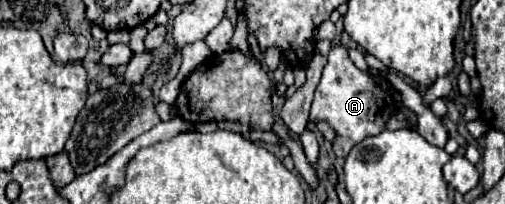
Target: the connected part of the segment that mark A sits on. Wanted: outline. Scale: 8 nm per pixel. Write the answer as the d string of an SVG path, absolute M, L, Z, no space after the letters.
M332 47L330 55L328 55L328 61L324 65L324 71L322 71L322 79L316 87L316 93L314 93L314 103L312 103L312 111L310 111L310 121L328 121L336 133L338 133L338 139L334 141L334 153L338 157L346 157L350 153L350 149L360 143L362 139L370 137L370 135L378 135L380 131L386 129L386 121L390 119L390 115L396 111L396 105L392 101L392 97L388 93L384 93L372 79L368 73L360 71L352 59L348 57L348 49L346 47Z

